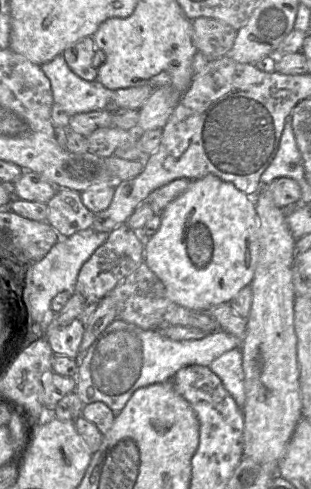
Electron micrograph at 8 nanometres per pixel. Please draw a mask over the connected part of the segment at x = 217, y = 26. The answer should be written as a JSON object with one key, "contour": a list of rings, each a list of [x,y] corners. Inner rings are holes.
{"contour":[[[200,17],[192,21],[192,40],[209,60],[227,56],[234,45],[237,30],[216,19]]]}

